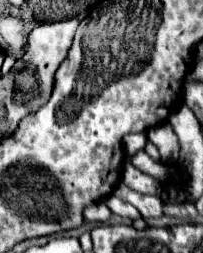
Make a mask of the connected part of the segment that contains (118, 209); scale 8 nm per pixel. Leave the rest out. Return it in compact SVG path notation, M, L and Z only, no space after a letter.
M109 196L109 198L105 198L105 204L107 204L107 206L113 210L113 214L117 214L117 216L141 218L141 214L139 214L139 210L135 210L135 206L123 202L123 200L117 198L117 196Z

